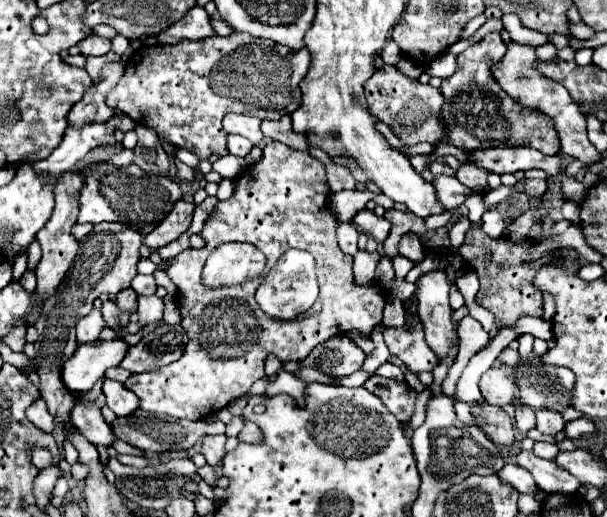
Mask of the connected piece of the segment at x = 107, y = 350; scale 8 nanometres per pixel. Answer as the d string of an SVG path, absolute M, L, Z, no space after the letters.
M124 340L112 342L88 342L82 344L70 358L64 362L62 368L62 382L68 392L90 390L108 368L114 368L122 362L128 344Z

